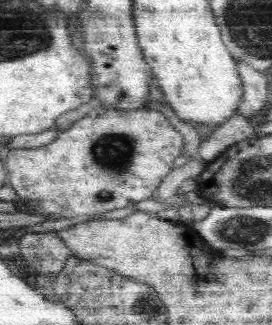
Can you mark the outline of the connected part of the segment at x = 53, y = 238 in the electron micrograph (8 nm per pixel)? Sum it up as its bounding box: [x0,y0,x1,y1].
[17,231,73,273]

